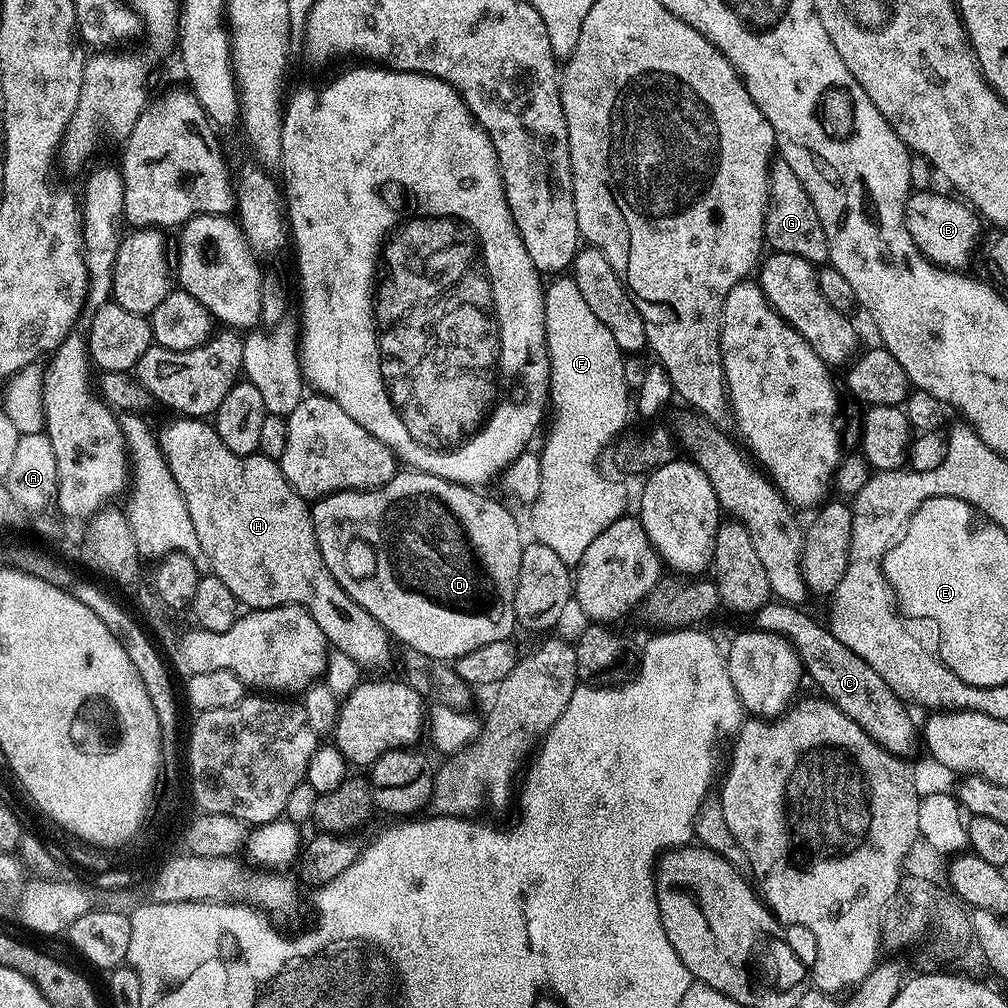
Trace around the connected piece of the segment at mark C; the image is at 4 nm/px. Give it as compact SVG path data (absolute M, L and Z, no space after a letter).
M770 600L755 614L754 621L757 622L755 625L759 631L787 636L800 656L801 665L807 677L809 674L813 682L820 687L819 695L830 701L838 710L842 710L842 714L846 714L846 718L853 719L862 730L866 730L866 734L870 734L870 738L874 738L878 746L882 746L890 754L901 758L915 757L917 755L915 752L916 740L918 744L918 724L912 721L912 716L908 713L909 705L901 700L898 694L894 694L890 686L886 686L885 680L872 666L863 662L858 654L847 649L838 638L834 637L830 628L823 623L818 624L804 610L797 605L785 604L784 601Z

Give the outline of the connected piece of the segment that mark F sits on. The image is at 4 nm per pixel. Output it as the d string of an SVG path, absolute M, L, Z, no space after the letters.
M553 280L556 281L547 285L544 294L544 329L548 335L550 404L556 408L556 422L544 452L539 453L542 486L538 486L538 498L530 504L531 539L550 546L562 562L575 566L586 554L586 546L610 522L625 515L627 509L627 490L612 480L604 480L595 464L600 451L604 447L605 451L629 427L630 389L626 386L624 356L618 342L594 318L576 281Z

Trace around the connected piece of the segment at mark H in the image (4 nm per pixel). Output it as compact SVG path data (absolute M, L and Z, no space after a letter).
M176 418L173 424L159 429L158 439L160 449L168 459L170 474L174 474L174 482L178 482L178 490L184 495L186 510L190 510L190 522L194 522L202 554L210 558L212 575L234 594L237 605L259 610L296 604L305 608L314 622L322 626L322 634L326 634L329 645L346 654L361 669L384 668L391 662L392 637L369 612L354 602L354 598L350 598L350 594L346 594L346 590L342 590L342 586L338 586L334 574L330 574L322 550L318 550L309 501L293 490L277 461L259 454L239 456L226 450L215 427L204 418Z

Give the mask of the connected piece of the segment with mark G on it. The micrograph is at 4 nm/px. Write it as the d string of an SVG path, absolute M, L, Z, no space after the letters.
M779 158L773 159L768 169L768 209L764 211L764 239L772 252L798 254L798 258L806 258L817 266L823 265L828 258L826 230L822 230L822 222L818 222L818 210L814 210L814 202L810 202L806 186L798 182L798 174L794 174L790 165Z

